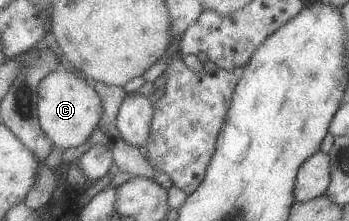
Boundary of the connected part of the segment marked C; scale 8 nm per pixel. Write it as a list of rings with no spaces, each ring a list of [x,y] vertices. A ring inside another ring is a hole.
[[[64,66],[51,72],[40,87],[40,118],[43,130],[49,134],[58,148],[79,148],[91,140],[95,130],[102,123],[105,103],[98,89],[79,73],[71,72]]]

